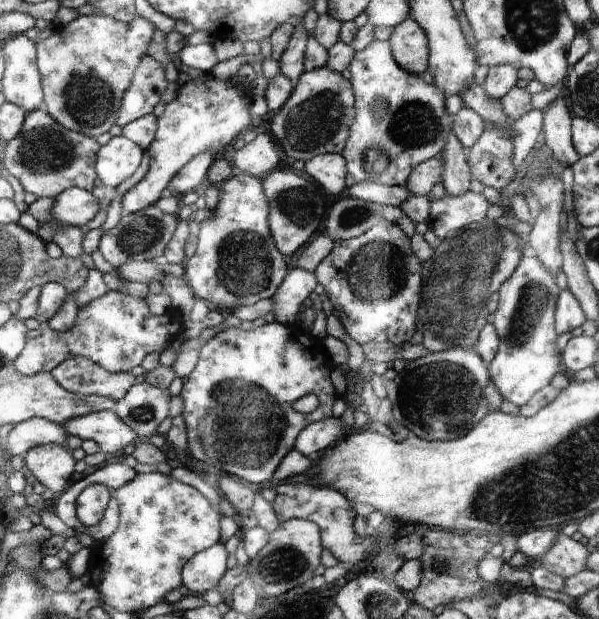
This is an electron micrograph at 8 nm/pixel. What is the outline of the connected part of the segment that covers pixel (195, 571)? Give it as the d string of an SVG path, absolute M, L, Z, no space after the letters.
M221 542L195 554L183 566L183 585L189 594L216 589L219 579L227 571L227 551Z

